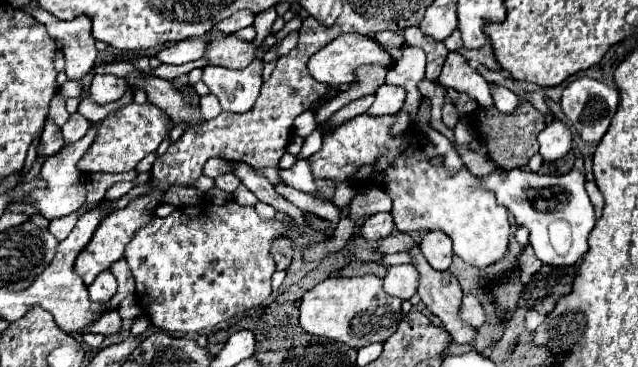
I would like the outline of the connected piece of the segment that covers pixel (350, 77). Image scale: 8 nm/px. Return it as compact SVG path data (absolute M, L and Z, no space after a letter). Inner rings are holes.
M345 34L335 38L333 42L329 42L325 48L321 48L319 52L315 52L309 58L309 72L317 82L325 82L329 86L335 84L351 84L353 80L357 80L355 70L363 64L391 64L391 56L387 50L383 50L377 40L369 38L369 36L355 36L355 34Z

